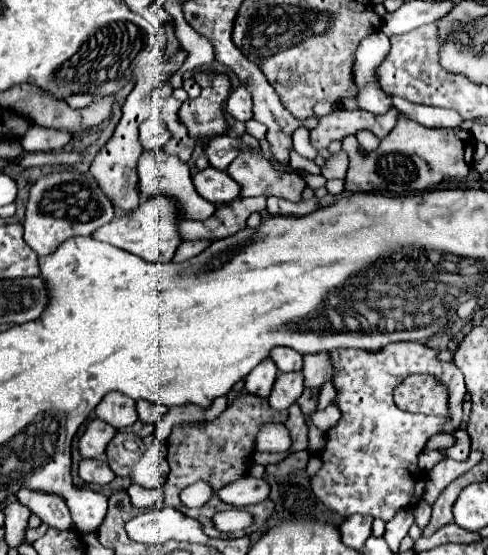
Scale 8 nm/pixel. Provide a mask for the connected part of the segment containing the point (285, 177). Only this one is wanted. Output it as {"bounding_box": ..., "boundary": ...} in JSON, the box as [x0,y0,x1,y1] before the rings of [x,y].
{"bounding_box":[227,151,305,201],"boundary":[[[243,151],[233,161],[227,173],[241,185],[241,197],[281,197],[301,201],[305,181],[293,171],[275,171],[273,165],[259,153]]]}

